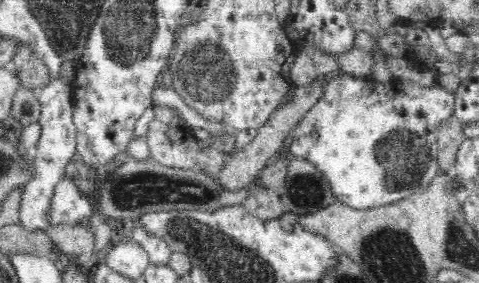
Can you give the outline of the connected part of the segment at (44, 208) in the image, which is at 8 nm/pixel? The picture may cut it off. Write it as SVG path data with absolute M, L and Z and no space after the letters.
M58 78L51 79L36 94L41 107L39 122L42 126L42 137L34 149L35 179L28 181L23 187L18 208L19 223L27 231L44 231L50 226L54 189L60 180L66 179L65 168L74 157L77 146L76 128L72 119L71 86L62 83Z

